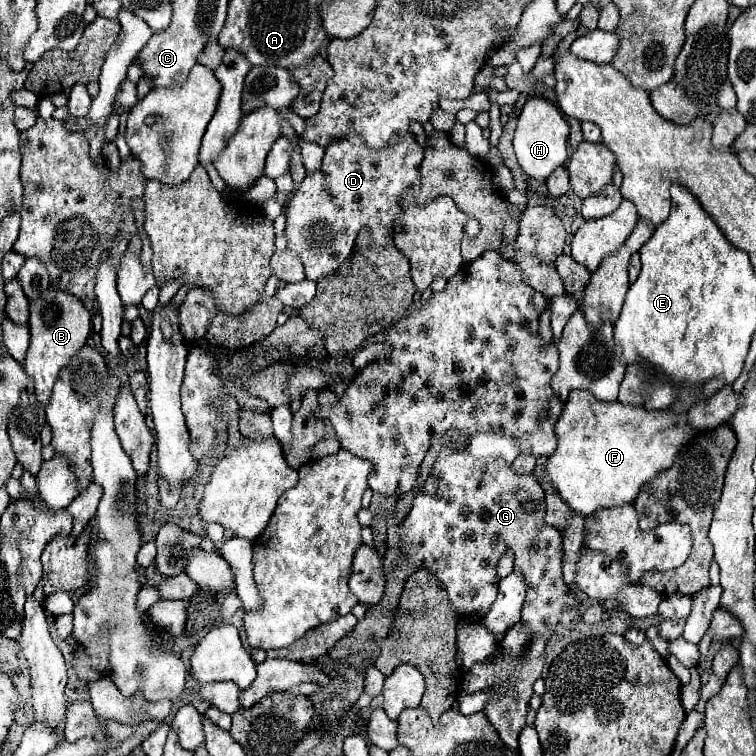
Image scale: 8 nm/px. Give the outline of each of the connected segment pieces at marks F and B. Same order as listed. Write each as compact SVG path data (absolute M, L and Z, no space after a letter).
M572 391L564 411L556 423L556 435L558 435L558 449L554 455L548 457L546 463L546 475L558 489L562 501L574 509L576 513L590 515L596 509L604 507L620 507L626 503L634 503L640 489L656 477L656 473L662 473L664 469L670 469L674 465L676 453L696 437L696 429L690 429L688 419L684 415L676 415L670 411L648 411L624 403L606 403L596 399L588 391Z
M48 289L48 293L42 293L36 301L30 301L28 327L30 327L30 347L24 359L24 371L28 377L34 379L36 397L40 405L46 405L60 369L84 347L88 335L92 333L90 313L86 311L80 299L72 297L72 293Z

